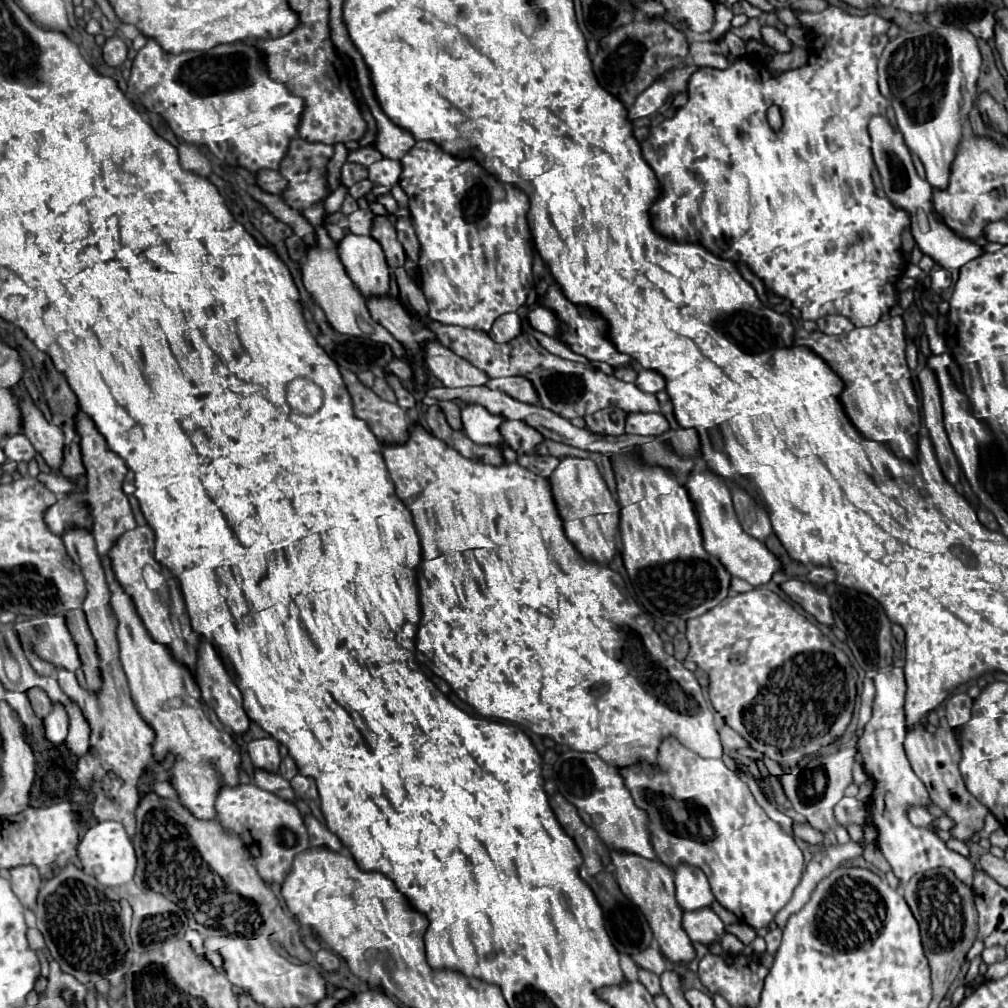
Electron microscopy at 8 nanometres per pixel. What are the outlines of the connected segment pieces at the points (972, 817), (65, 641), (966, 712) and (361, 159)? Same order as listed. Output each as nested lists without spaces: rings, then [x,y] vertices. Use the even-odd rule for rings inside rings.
[[[916,724],[914,730],[908,732],[906,742],[904,742],[908,760],[912,764],[914,774],[926,784],[926,790],[930,794],[930,800],[944,810],[948,818],[952,818],[954,826],[950,828],[950,834],[962,842],[970,842],[976,832],[984,828],[984,816],[988,814],[988,808],[980,804],[964,786],[964,780],[960,776],[960,746],[952,730],[938,730],[938,738],[934,738],[922,724]]]
[[[38,616],[14,626],[20,640],[26,642],[32,652],[42,660],[52,662],[56,668],[66,668],[70,672],[80,668],[80,658],[76,644],[64,624],[62,616]]]
[[[954,694],[946,702],[946,720],[950,728],[958,730],[970,720],[970,710],[972,710],[972,698],[968,694]]]
[[[364,146],[364,148],[358,148],[358,150],[348,154],[350,162],[358,162],[358,164],[364,164],[364,166],[370,166],[372,162],[378,162],[380,158],[382,158],[382,154],[374,146]]]

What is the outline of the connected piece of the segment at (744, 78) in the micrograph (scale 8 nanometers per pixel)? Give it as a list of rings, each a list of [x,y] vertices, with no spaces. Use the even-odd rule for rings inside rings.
[[[828,6],[824,12],[794,12],[796,18],[800,20],[800,26],[804,32],[808,32],[808,62],[800,68],[788,70],[784,74],[772,76],[768,66],[762,62],[754,62],[750,58],[738,58],[730,62],[728,68],[716,70],[716,68],[700,68],[698,72],[692,74],[688,82],[688,102],[678,108],[678,112],[672,118],[666,118],[662,124],[650,128],[648,138],[642,142],[642,152],[650,168],[656,172],[656,178],[660,182],[660,198],[652,206],[652,224],[654,230],[660,232],[662,236],[674,236],[676,240],[692,240],[700,242],[704,248],[708,248],[714,256],[718,258],[728,258],[728,260],[740,260],[746,262],[752,272],[764,280],[764,284],[778,296],[788,298],[794,302],[794,306],[802,312],[804,320],[818,320],[820,316],[828,314],[842,314],[852,320],[854,326],[874,326],[882,314],[886,314],[896,302],[896,282],[904,272],[904,256],[900,252],[900,234],[910,226],[910,214],[902,208],[896,208],[890,200],[876,196],[876,188],[872,182],[872,170],[874,170],[874,160],[872,160],[872,150],[870,150],[870,134],[868,134],[868,122],[876,110],[882,110],[886,114],[888,100],[880,94],[878,90],[878,72],[876,72],[876,62],[884,46],[888,44],[888,28],[892,26],[892,20],[882,18],[880,14],[848,14],[836,6]],[[878,36],[878,44],[872,46],[872,38]],[[776,104],[784,106],[784,124],[778,132],[774,132],[768,126],[766,120],[766,110]]]

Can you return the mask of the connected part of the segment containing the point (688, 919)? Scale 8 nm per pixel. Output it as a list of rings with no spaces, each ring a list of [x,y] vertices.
[[[700,908],[700,912],[682,912],[682,928],[690,940],[700,944],[720,940],[724,934],[724,924],[712,908]]]

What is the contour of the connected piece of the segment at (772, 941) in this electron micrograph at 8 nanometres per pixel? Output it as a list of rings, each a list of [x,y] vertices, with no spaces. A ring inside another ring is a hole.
[[[776,928],[776,930],[770,930],[768,934],[766,934],[766,950],[770,952],[770,954],[774,954],[776,950],[778,950],[778,946],[780,946],[780,940],[782,940],[782,930],[780,928]]]

